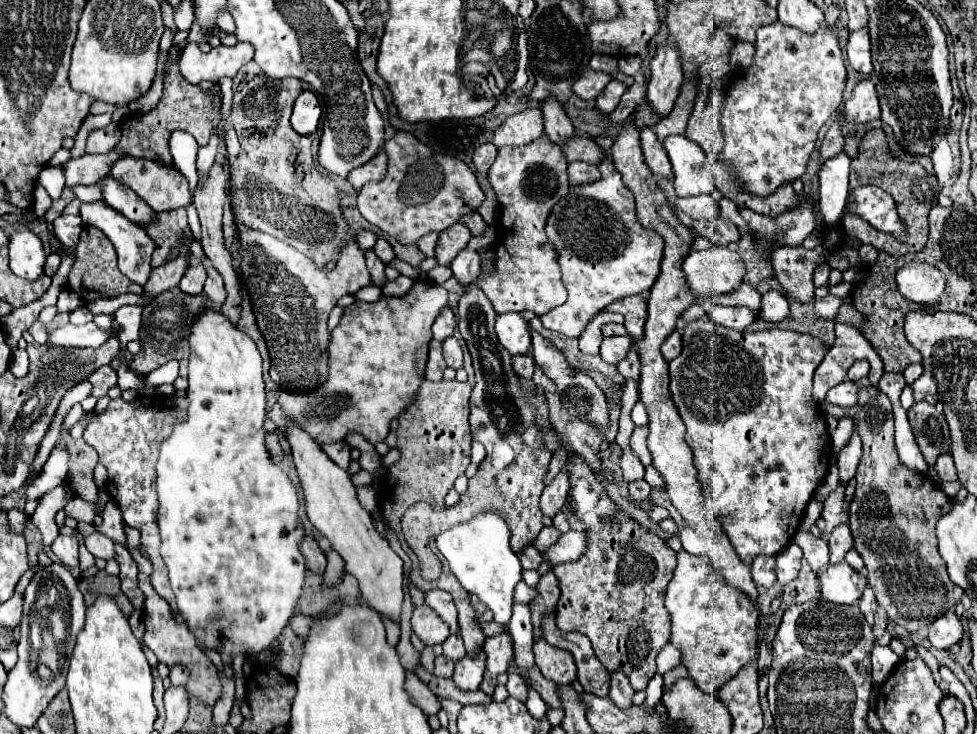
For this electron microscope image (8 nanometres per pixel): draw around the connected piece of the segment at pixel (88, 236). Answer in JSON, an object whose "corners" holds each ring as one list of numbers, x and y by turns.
{"corners":[[84,226,80,232,80,240,76,246,76,262,68,274,68,284,70,290,76,292,84,302,92,302,98,298,114,298,120,294,138,294,142,292,142,286,130,282,124,274,120,274,118,264,116,264,116,250,108,236,100,232,94,226]]}

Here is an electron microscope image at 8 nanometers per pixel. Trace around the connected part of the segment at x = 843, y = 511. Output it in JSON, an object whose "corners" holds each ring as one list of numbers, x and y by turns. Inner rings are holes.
{"corners":[[840,482,838,488,832,490,828,494,828,498,824,500,824,510,822,510,820,518,816,520,816,526,822,530,824,536,828,536,838,524,848,522,848,510,850,510,850,502,846,502,844,486]]}

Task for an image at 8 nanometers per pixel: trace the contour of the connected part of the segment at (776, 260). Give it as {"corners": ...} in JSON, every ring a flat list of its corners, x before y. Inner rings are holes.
{"corners":[[782,246,772,252,770,260,782,288,788,290,792,298,800,302,810,302,810,298,814,296,812,272,820,262,826,262,826,256,830,254,822,246,814,250]]}

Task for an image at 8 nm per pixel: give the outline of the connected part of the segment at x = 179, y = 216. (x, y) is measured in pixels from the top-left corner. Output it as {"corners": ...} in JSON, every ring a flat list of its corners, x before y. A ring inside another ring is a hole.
{"corners":[[186,208,158,214,158,222,148,226,150,238,156,240,156,251,152,256,153,261,151,261,152,268,157,268,166,262,170,248,174,248,174,244,178,244,178,236,182,236,182,232,186,232,186,228,188,228]]}

